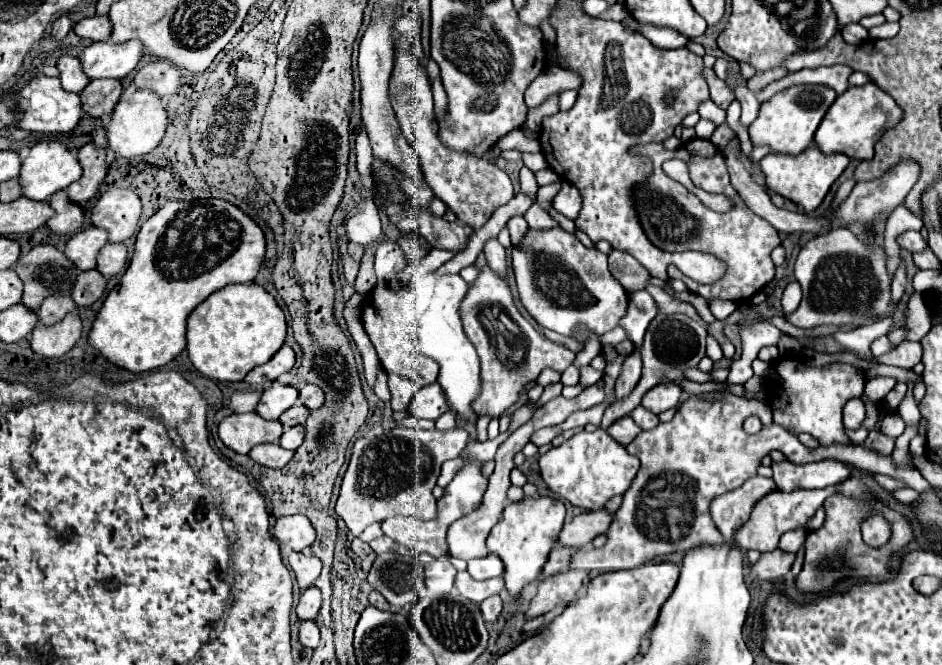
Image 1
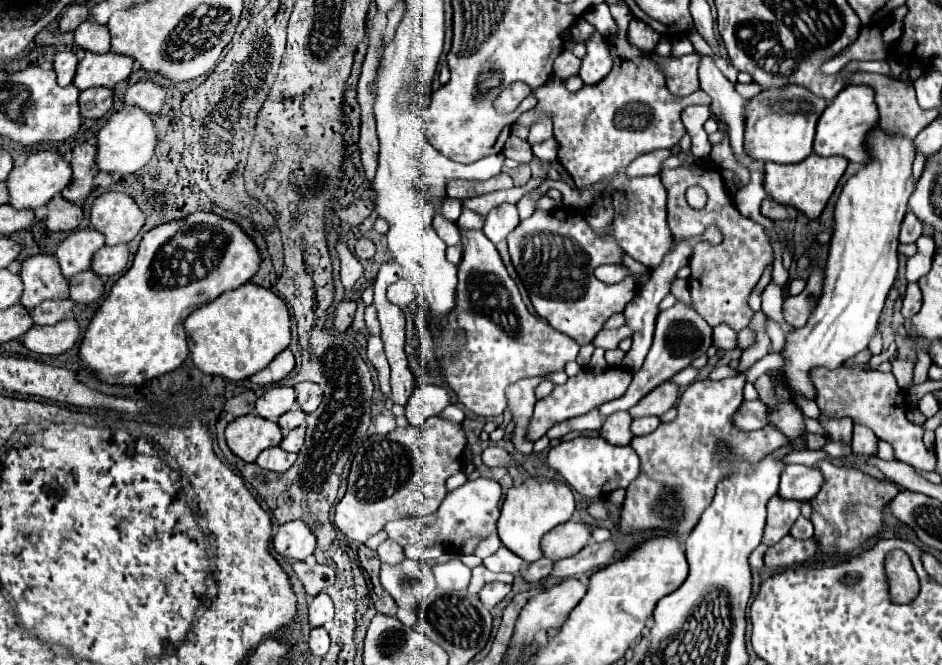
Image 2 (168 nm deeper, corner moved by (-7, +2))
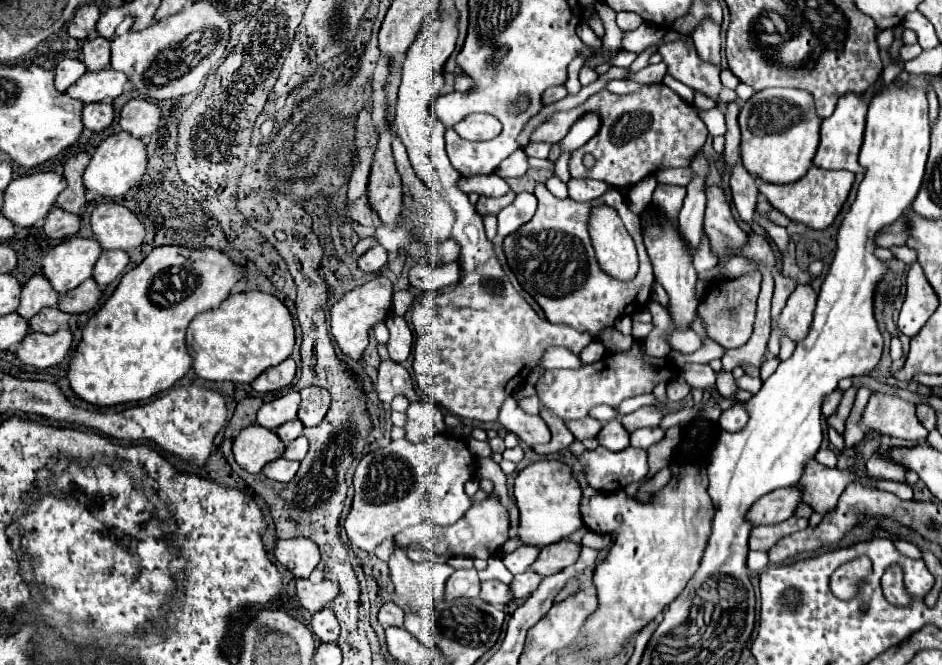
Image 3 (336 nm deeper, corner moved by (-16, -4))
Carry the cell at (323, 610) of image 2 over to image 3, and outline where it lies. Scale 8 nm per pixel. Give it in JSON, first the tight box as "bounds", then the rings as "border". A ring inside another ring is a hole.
{"bounds":[310,607,340,643],"border":[[[330,607],[314,613],[310,625],[312,625],[312,631],[318,635],[320,641],[324,641],[324,643],[338,641],[340,625],[338,625],[338,619],[336,619],[336,615],[334,615],[334,611]]]}

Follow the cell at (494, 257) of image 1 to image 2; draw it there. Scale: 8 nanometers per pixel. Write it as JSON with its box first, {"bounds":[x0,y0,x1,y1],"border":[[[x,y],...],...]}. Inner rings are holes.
{"bounds":[483,203,519,243],"border":[[[501,203],[499,207],[491,209],[491,213],[485,217],[483,233],[485,233],[493,243],[499,243],[499,241],[503,241],[517,225],[519,225],[517,205]]]}

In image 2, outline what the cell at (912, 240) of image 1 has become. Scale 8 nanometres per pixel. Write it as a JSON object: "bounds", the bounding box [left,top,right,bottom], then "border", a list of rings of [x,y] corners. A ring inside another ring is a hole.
{"bounds":[899,211,923,243],"border":[[[907,211],[905,219],[903,219],[903,225],[901,225],[899,241],[901,243],[915,243],[917,237],[921,237],[921,231],[923,231],[923,223],[911,211]]]}

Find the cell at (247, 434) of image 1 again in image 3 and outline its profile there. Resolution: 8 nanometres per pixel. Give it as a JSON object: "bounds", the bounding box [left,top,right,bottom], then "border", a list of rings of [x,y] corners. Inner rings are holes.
{"bounds":[234,425,286,473],"border":[[[250,425],[238,433],[234,439],[234,459],[248,473],[260,473],[262,467],[278,457],[282,457],[286,445],[282,439],[262,425]]]}

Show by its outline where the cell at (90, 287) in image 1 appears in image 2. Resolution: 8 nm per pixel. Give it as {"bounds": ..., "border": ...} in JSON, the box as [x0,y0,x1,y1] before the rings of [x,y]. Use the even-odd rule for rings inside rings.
{"bounds":[69,271,103,303],"border":[[[81,271],[69,279],[69,299],[75,303],[93,303],[103,295],[103,281],[91,271]]]}

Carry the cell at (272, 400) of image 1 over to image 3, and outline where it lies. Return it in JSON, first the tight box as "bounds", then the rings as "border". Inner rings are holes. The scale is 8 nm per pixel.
{"bounds":[258,391,300,429],"border":[[[288,391],[286,395],[282,395],[270,403],[264,403],[260,407],[258,423],[266,429],[278,429],[282,423],[296,419],[298,405],[300,405],[300,393]]]}

